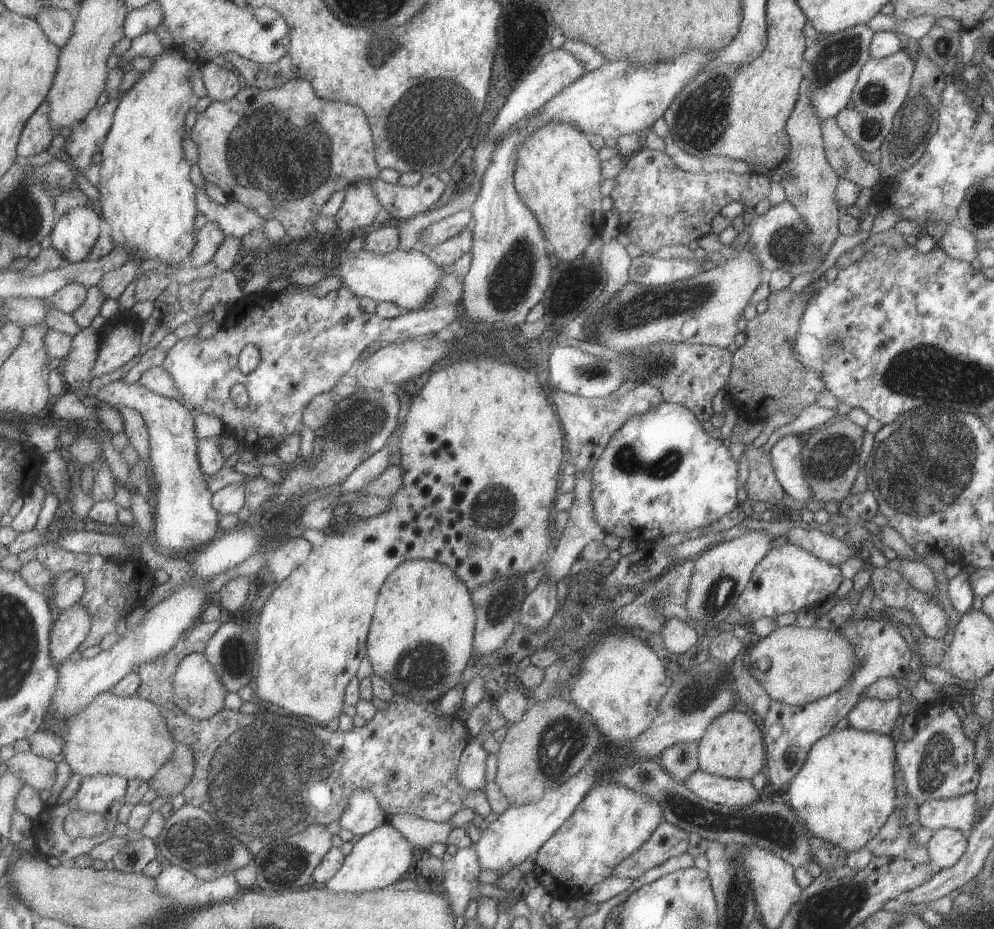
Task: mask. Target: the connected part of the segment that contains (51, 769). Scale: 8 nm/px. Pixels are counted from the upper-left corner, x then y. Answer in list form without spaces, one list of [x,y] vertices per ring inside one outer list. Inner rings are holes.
[[[31,750],[15,753],[5,767],[37,790],[53,788],[57,782],[57,763],[34,754]]]

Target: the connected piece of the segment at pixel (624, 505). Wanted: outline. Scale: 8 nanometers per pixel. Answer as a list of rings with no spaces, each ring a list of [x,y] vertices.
[[[661,402],[649,410],[645,410],[643,414],[631,416],[629,420],[619,430],[613,432],[612,438],[608,442],[608,446],[601,452],[600,459],[597,460],[595,466],[591,470],[591,514],[593,520],[601,526],[601,530],[605,534],[619,538],[622,540],[626,548],[634,544],[644,543],[650,545],[673,532],[687,533],[695,528],[711,525],[719,520],[725,514],[732,513],[737,507],[737,469],[738,462],[731,458],[728,448],[723,446],[721,439],[715,440],[711,438],[703,428],[697,418],[687,409],[679,404]]]

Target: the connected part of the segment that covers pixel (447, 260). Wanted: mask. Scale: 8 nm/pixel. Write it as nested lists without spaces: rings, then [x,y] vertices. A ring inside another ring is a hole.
[[[473,226],[463,228],[463,232],[459,232],[457,236],[435,246],[428,255],[437,266],[454,266],[457,260],[460,260],[471,252],[474,246]]]

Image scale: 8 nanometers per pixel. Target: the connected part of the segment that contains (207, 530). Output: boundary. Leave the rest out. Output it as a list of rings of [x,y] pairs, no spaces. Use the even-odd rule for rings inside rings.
[[[122,379],[93,391],[97,392],[97,401],[107,401],[113,408],[124,404],[139,410],[147,422],[152,446],[151,463],[159,488],[157,502],[153,504],[155,522],[152,533],[156,547],[167,552],[174,549],[185,553],[199,550],[218,538],[223,533],[219,526],[222,516],[213,507],[214,494],[199,464],[195,412],[179,400],[147,390],[140,381],[127,384]]]

